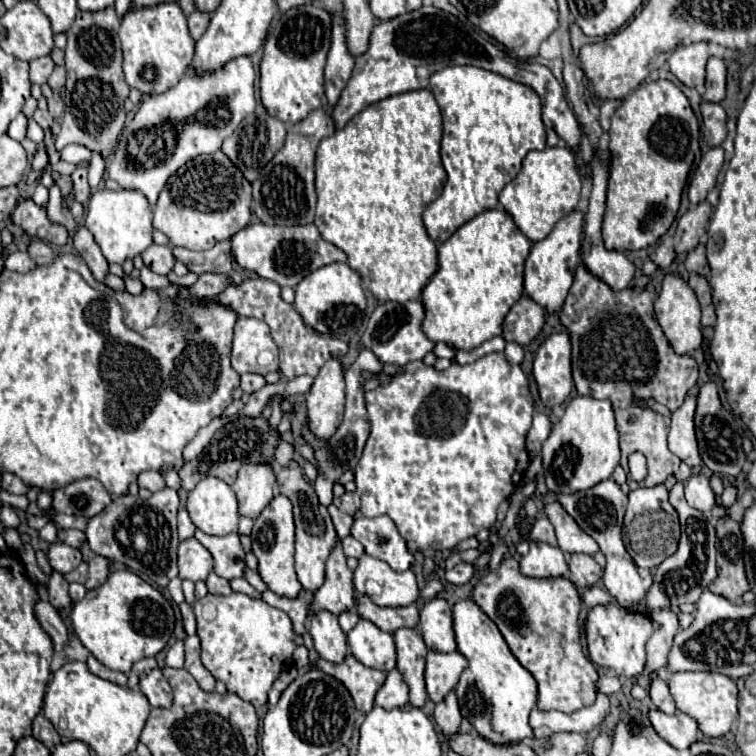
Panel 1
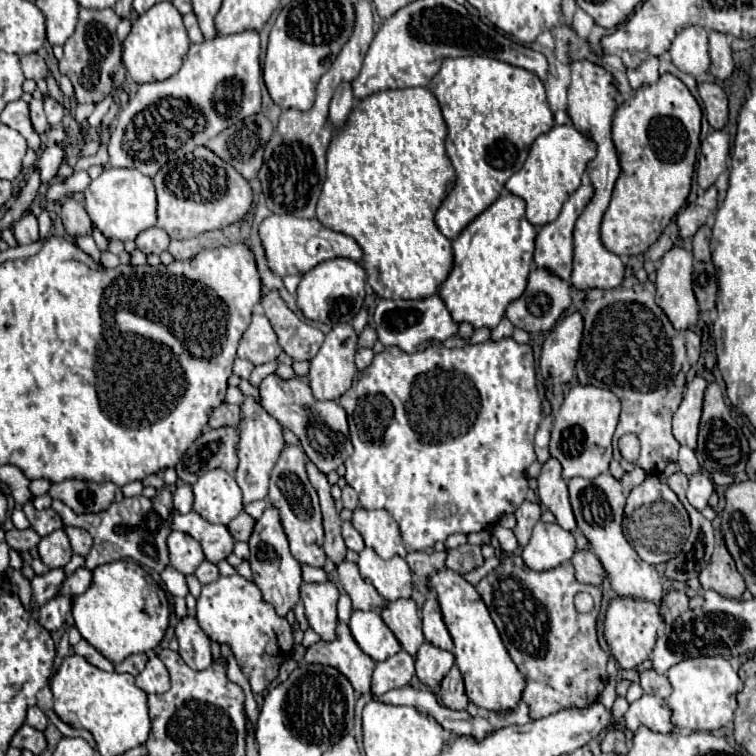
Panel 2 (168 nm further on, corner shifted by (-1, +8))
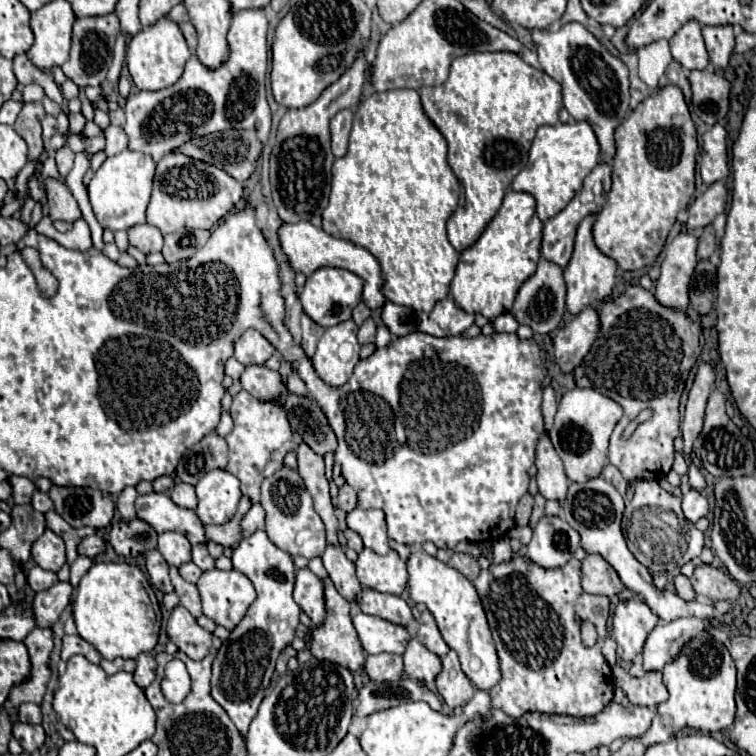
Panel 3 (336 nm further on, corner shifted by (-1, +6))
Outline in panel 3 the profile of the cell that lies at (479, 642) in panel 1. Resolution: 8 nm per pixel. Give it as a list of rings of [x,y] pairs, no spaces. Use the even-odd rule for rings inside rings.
[[[414,551],[410,555],[408,575],[410,575],[408,587],[410,587],[412,601],[424,603],[430,609],[444,641],[448,643],[450,649],[458,653],[460,665],[466,677],[470,677],[476,689],[484,689],[484,691],[492,689],[502,679],[500,661],[494,649],[494,639],[492,639],[492,633],[486,621],[486,613],[482,609],[482,601],[474,585],[466,577],[462,577],[456,569],[448,567],[436,557],[426,555],[424,551]]]

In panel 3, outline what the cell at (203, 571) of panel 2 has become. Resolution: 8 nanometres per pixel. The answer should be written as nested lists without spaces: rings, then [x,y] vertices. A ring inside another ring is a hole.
[[[186,563],[186,565],[182,565],[180,569],[180,575],[186,579],[186,581],[190,581],[190,583],[198,583],[198,577],[204,573],[198,565],[194,565],[194,563]]]

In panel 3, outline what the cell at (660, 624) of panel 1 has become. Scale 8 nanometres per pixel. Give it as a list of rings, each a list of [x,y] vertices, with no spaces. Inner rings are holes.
[[[676,575],[676,577],[674,577],[674,585],[676,585],[676,593],[678,593],[684,601],[692,601],[692,599],[696,599],[694,587],[692,587],[692,583],[690,583],[684,575]]]

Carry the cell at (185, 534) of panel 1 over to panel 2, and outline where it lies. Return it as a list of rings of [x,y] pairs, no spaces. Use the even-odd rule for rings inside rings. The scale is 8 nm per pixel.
[[[178,483],[174,493],[172,493],[172,503],[174,503],[174,509],[178,513],[188,513],[192,509],[192,503],[194,503],[192,485],[190,483]]]

